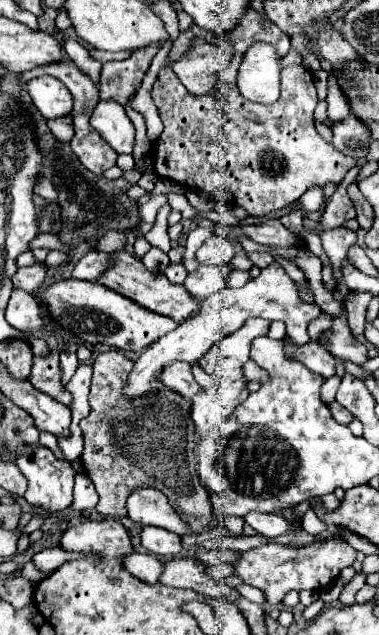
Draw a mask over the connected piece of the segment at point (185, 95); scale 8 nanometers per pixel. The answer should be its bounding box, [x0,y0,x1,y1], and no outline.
[153,25,357,217]

